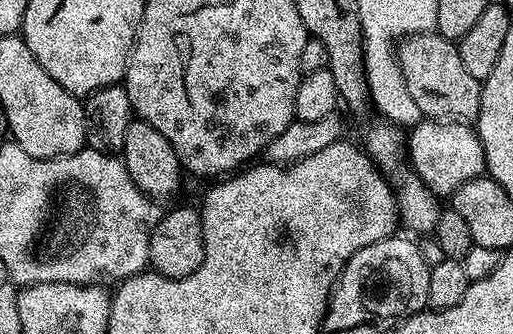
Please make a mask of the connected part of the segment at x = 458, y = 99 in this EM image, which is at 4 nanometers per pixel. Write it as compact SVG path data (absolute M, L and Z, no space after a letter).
M431 31L403 37L397 42L396 48L400 69L404 71L404 83L408 83L408 92L416 102L416 107L420 107L423 118L459 123L470 123L477 118L482 82L472 79L472 75L464 68L455 42Z

